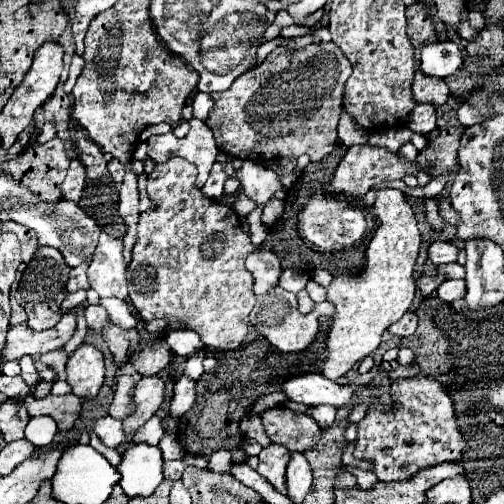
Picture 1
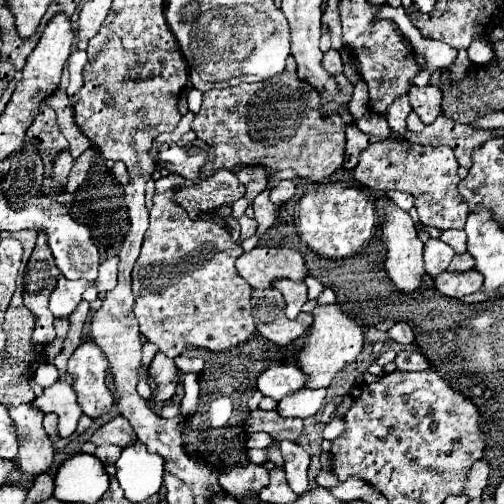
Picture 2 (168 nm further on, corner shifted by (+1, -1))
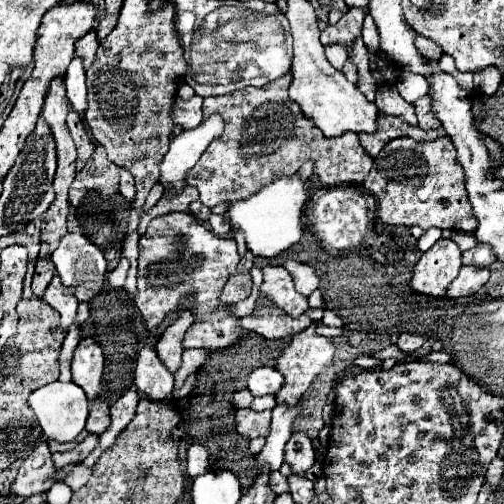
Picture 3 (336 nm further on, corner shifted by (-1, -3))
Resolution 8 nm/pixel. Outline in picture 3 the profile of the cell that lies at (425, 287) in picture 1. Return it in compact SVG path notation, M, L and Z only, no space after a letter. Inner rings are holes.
M477 243L473 249L463 253L463 263L475 267L489 267L491 263L495 263L495 253L491 251L491 247L487 247L487 243Z

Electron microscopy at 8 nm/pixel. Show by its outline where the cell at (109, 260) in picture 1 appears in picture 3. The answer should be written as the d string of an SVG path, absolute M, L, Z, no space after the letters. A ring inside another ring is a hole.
M121 257L119 265L117 265L117 267L115 267L115 269L109 273L109 285L111 285L111 287L115 287L115 289L123 287L125 277L127 277L127 271L129 271L129 259Z

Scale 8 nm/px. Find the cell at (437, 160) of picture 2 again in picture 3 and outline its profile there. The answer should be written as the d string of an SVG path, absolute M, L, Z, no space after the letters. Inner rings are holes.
M397 137L389 141L373 159L373 169L365 177L363 187L377 199L377 215L387 225L419 225L421 229L439 227L473 233L475 215L467 199L463 169L455 159L451 139L415 141L411 137Z

